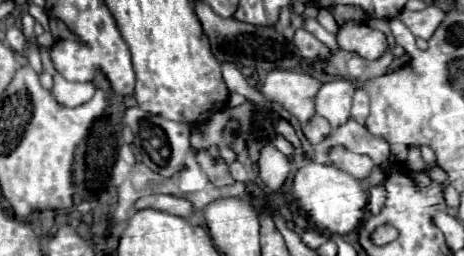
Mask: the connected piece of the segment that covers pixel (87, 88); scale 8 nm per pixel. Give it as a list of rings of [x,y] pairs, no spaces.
[[[41,48],[41,58],[43,58],[43,70],[49,72],[55,80],[55,86],[51,90],[51,94],[55,96],[55,100],[63,106],[81,106],[83,102],[87,102],[87,98],[93,98],[95,94],[95,86],[91,82],[69,82],[65,80],[53,66],[47,48]]]

